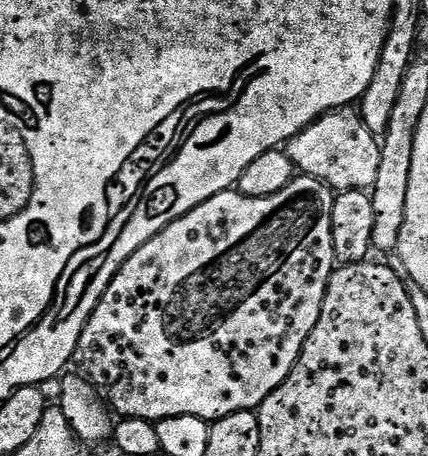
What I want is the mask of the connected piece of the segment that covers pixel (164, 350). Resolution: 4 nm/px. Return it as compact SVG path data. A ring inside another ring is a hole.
M296 176L289 184L285 184L285 188L281 188L281 192L273 192L273 196L250 198L232 188L222 190L217 196L197 204L197 208L185 212L185 216L173 220L161 228L157 236L141 244L141 248L137 248L137 252L133 252L133 256L129 256L129 260L125 260L125 264L115 273L81 332L81 340L73 359L74 369L98 390L100 398L119 418L140 418L157 423L166 418L188 414L204 418L210 424L233 412L255 410L289 376L297 364L309 332L313 332L313 324L317 324L317 316L321 316L327 282L336 265L331 240L332 197L331 187L321 180Z

